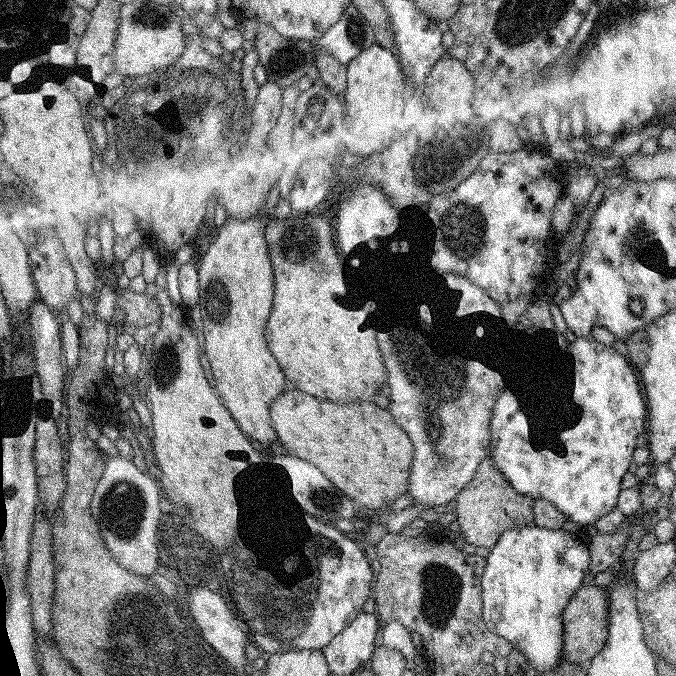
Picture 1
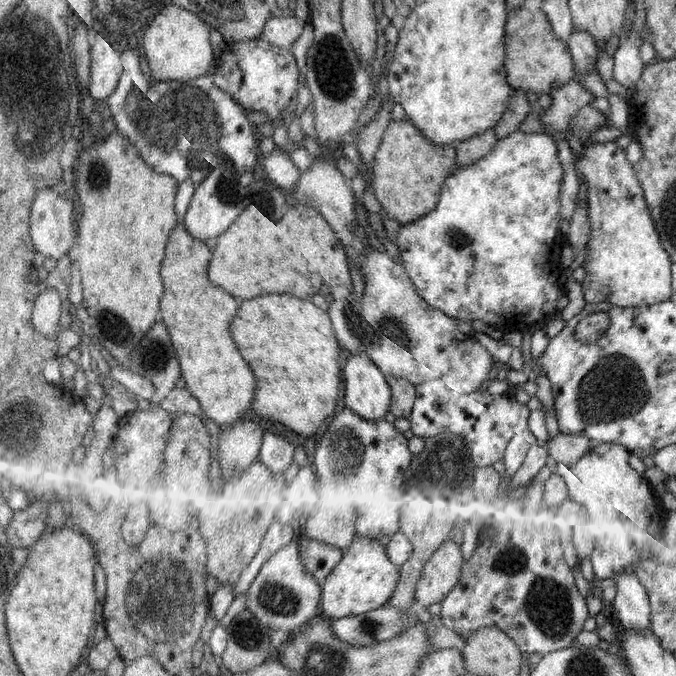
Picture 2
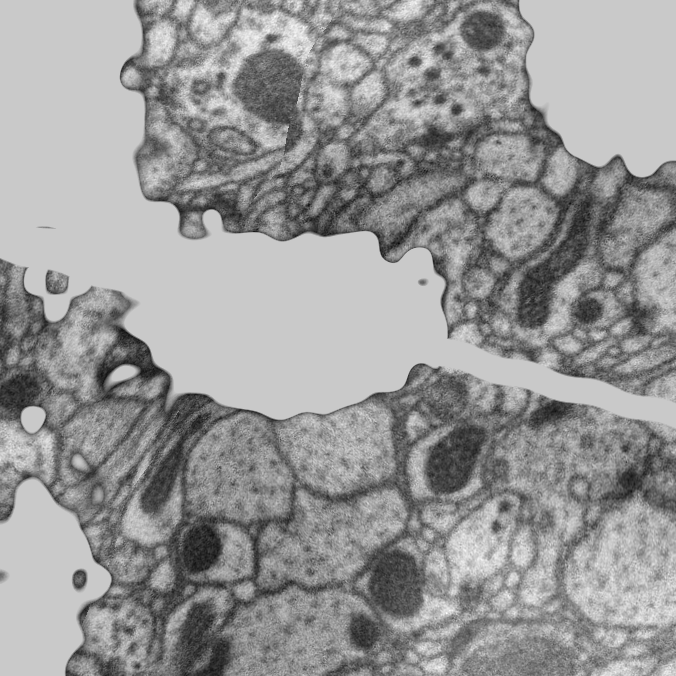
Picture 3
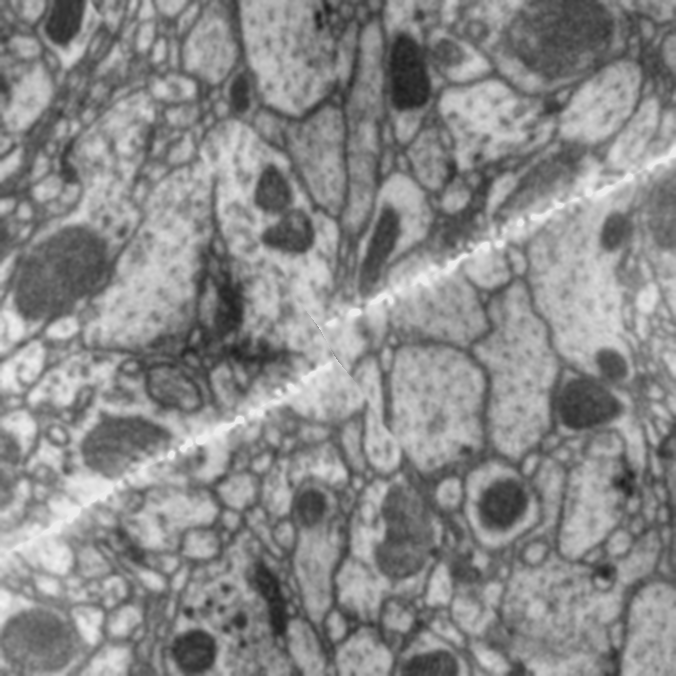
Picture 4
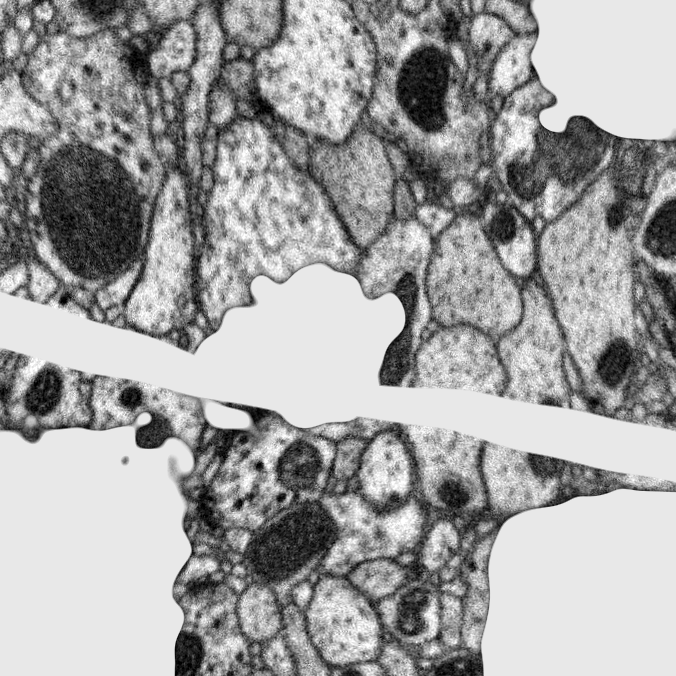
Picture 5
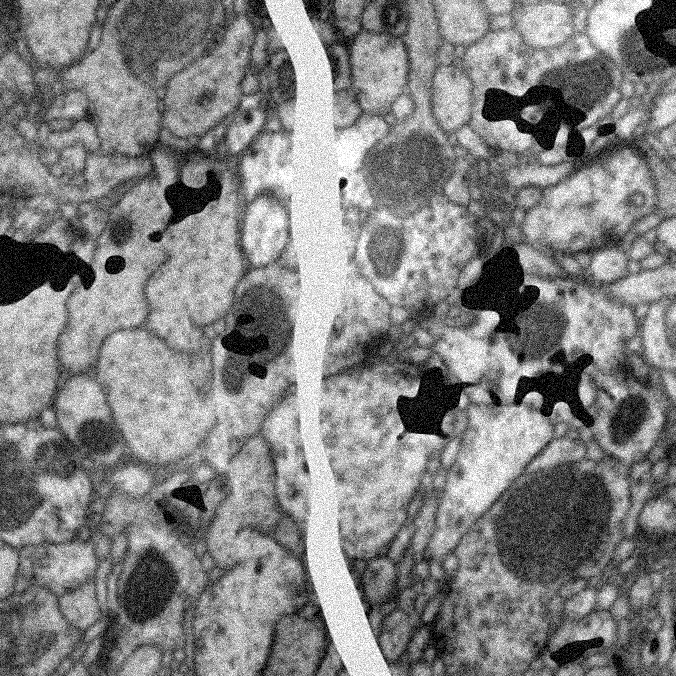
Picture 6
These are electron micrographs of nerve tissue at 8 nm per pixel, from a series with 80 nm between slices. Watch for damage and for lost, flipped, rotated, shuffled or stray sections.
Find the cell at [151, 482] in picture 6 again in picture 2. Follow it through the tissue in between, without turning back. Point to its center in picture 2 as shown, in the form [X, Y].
[284, 175]

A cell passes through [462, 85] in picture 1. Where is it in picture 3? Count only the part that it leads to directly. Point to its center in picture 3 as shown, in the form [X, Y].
[517, 156]

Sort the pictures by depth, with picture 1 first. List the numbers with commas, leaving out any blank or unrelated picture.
1, 5, 6, 2, 4, 3

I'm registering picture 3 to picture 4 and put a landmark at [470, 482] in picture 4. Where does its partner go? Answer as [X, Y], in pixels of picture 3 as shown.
[418, 444]

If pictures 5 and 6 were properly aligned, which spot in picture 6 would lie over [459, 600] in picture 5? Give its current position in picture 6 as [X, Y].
[246, 73]

